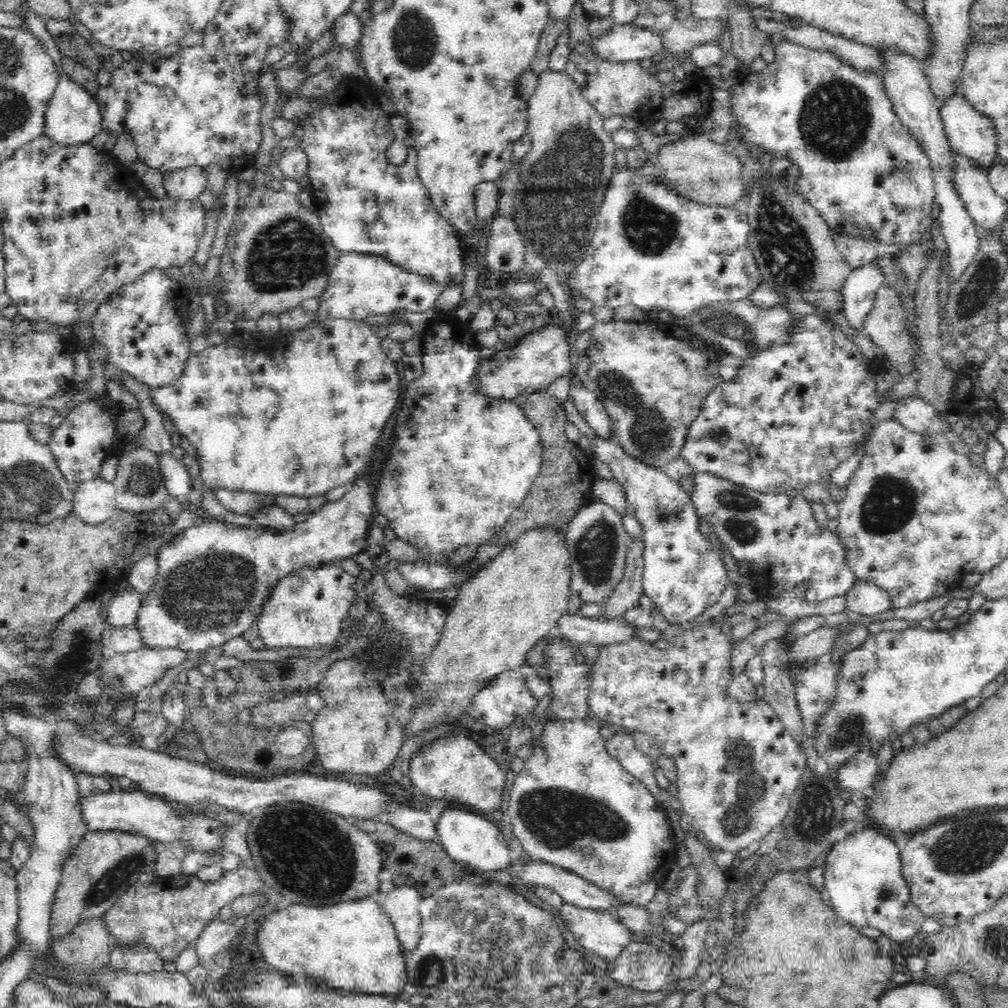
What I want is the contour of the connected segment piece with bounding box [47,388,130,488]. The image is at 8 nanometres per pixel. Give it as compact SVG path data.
M108 388L94 393L104 396L100 395L100 398L92 400L89 395L88 400L82 400L71 407L60 426L52 431L47 443L62 476L75 488L80 487L82 483L102 479L102 464L112 457L121 459L125 454L124 445L130 440L121 432L120 416L124 412L124 405L118 400L113 400Z

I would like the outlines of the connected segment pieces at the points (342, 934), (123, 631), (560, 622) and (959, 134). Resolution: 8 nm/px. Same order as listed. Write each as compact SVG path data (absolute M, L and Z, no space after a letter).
M368 897L332 905L328 908L314 908L314 906L300 906L300 904L296 906L292 904L288 908L286 905L284 908L276 909L275 913L267 917L257 935L257 944L259 944L261 954L266 958L265 963L271 966L268 971L264 968L252 969L252 971L254 974L256 972L278 974L281 971L288 986L310 988L314 992L326 992L322 988L326 988L328 984L332 988L346 988L346 990L362 992L362 995L384 995L395 998L409 982L407 956L395 926L382 910L380 898Z
M105 622L101 643L108 654L126 653L143 647L136 626L118 626Z
M564 613L556 620L556 629L559 636L566 641L582 644L606 644L612 640L627 640L632 637L634 626L620 621L602 622L594 617L579 615L577 613Z
M958 94L941 108L941 117L947 133L947 140L958 152L975 160L987 172L994 168L994 162L1001 156L1001 133L992 116L980 112L964 95Z

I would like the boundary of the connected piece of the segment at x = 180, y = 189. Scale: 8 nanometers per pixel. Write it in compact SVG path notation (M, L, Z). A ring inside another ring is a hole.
M202 165L174 168L163 176L164 187L172 197L198 199L208 186L208 174Z

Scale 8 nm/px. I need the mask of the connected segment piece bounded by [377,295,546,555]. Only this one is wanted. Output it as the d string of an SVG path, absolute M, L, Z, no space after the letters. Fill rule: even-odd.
M473 296L457 313L436 314L433 321L422 336L424 339L423 350L423 375L415 381L410 381L404 386L404 399L401 400L401 410L395 426L397 451L394 452L392 463L385 472L384 479L381 480L380 491L377 492L377 512L383 514L389 520L389 526L395 531L398 538L411 542L414 546L423 548L426 552L434 555L453 553L460 546L465 544L484 544L497 535L505 524L509 522L514 511L517 511L529 495L533 484L537 482L538 475L541 474L542 465L545 463L546 452L544 443L538 429L527 417L523 407L514 400L487 399L476 394L476 386L472 382L476 370L479 367L481 357L479 356L480 345L475 339L475 334L469 327L472 312L481 308L482 300L478 296Z

